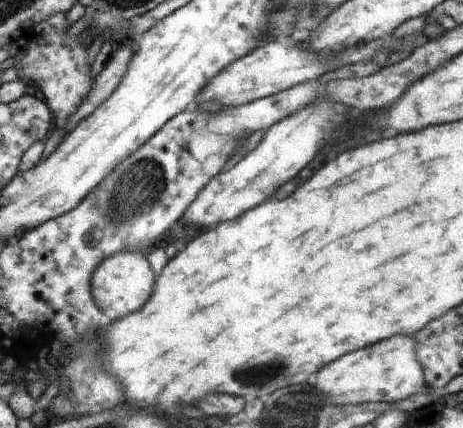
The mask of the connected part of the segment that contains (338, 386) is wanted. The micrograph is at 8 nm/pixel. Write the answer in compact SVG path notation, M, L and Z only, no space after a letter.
M393 335L360 351L352 351L331 361L316 373L316 391L326 395L332 405L358 405L380 402L394 404L408 399L426 386L425 377L416 359L416 341L413 336Z

